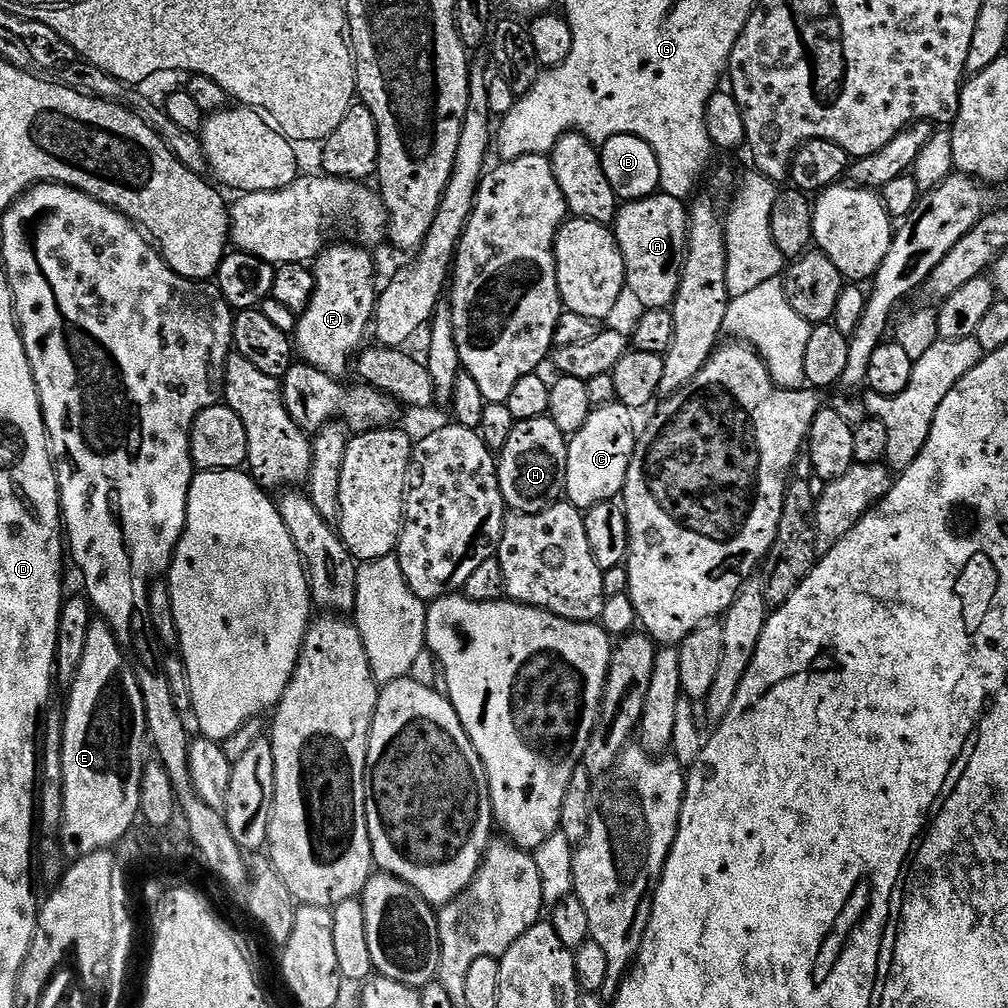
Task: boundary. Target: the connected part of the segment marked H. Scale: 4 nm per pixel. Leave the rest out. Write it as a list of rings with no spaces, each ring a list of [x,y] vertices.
[[[550,418],[524,420],[524,428],[520,428],[524,436],[512,437],[512,460],[502,464],[500,472],[500,492],[504,495],[504,503],[511,511],[525,512],[534,515],[544,512],[553,504],[561,503],[565,495],[567,447],[566,433],[558,430],[558,426]]]

